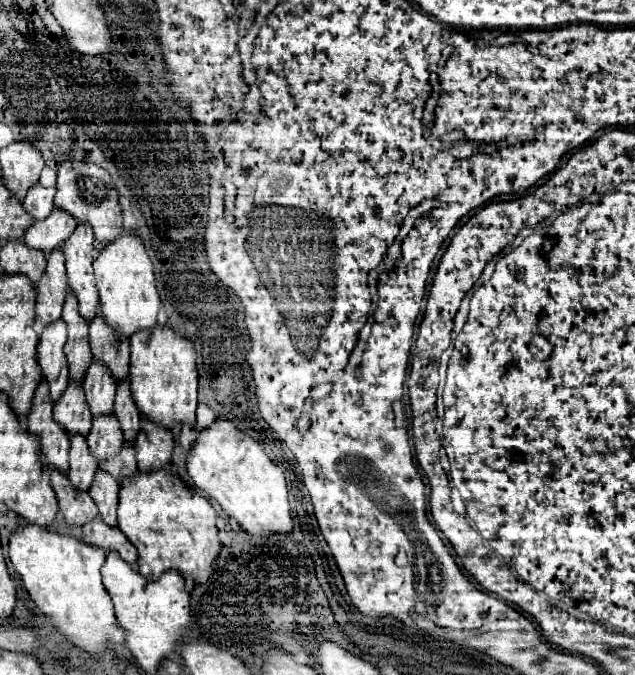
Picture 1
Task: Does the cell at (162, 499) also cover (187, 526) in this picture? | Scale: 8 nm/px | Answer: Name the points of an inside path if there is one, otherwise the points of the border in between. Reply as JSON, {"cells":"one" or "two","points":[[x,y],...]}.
{"cells":"one","points":[[169,510],[181,514]]}

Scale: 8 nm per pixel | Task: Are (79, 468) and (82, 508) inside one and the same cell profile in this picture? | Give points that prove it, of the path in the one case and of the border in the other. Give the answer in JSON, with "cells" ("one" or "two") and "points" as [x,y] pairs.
{"cells":"two","points":[[67,475],[68,479],[71,480],[72,485],[76,489],[79,489],[81,492],[89,492]]}

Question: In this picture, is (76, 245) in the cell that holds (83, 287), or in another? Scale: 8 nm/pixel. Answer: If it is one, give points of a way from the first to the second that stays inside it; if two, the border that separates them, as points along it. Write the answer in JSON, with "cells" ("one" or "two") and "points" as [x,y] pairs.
{"cells":"one","points":[[71,255]]}

